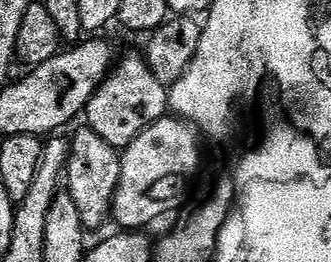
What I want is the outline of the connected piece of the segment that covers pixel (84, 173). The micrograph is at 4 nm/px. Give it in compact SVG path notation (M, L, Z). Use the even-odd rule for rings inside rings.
M89 128L81 129L75 132L74 138L69 139L70 158L66 161L64 186L76 204L83 227L91 232L97 226L104 225L106 218L108 222L111 217L122 159L119 151L112 144L100 140L96 132L92 132Z

